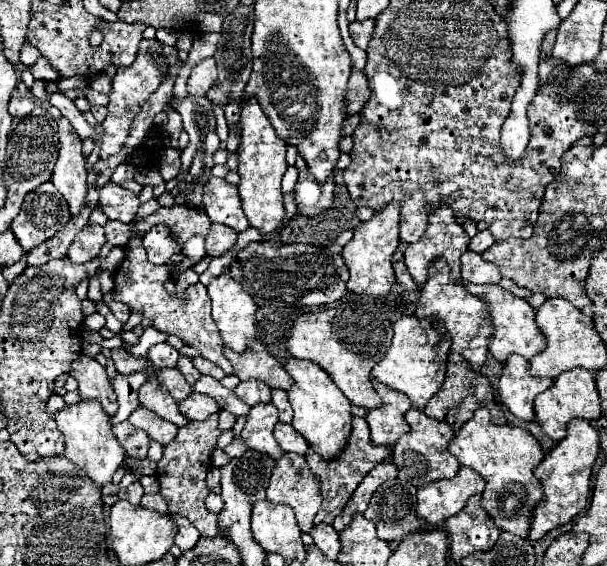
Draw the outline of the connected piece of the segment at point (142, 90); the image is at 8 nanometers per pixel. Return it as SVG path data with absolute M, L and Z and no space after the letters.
M143 40L137 50L137 58L131 66L119 68L113 78L113 92L109 94L109 106L107 106L107 118L103 120L103 138L101 138L101 158L109 158L111 154L119 152L123 148L123 142L129 134L129 126L135 118L135 114L141 110L145 100L155 92L155 88L161 84L161 80L167 76L169 68L177 64L177 48L167 46L159 40Z

